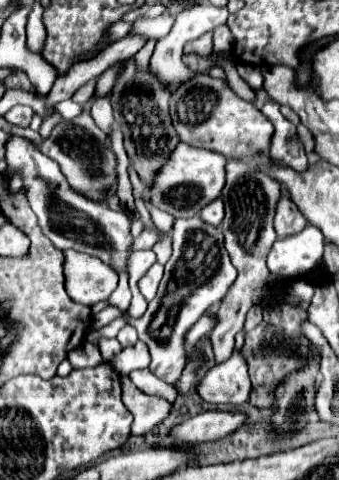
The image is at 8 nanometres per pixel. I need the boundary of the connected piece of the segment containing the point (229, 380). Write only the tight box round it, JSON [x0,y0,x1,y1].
[196,349,251,407]

